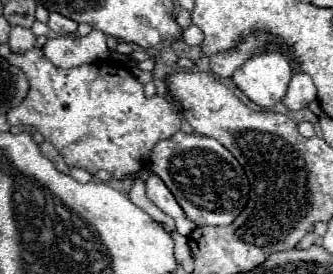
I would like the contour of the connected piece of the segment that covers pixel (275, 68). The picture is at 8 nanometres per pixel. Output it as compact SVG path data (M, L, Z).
M281 54L251 56L235 74L237 88L257 106L273 108L287 94L293 68Z

